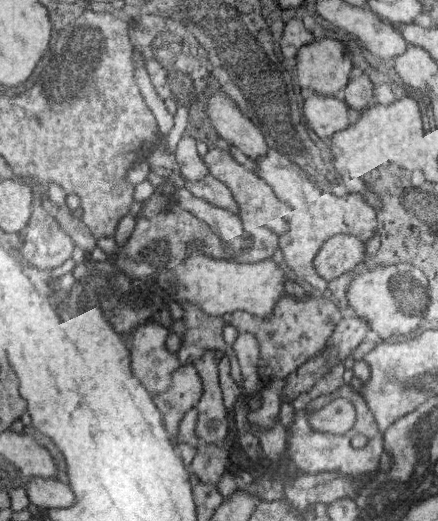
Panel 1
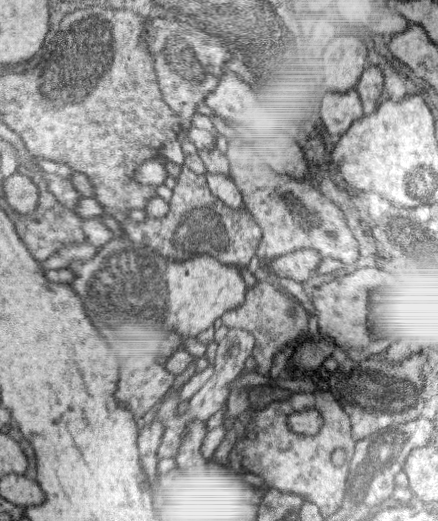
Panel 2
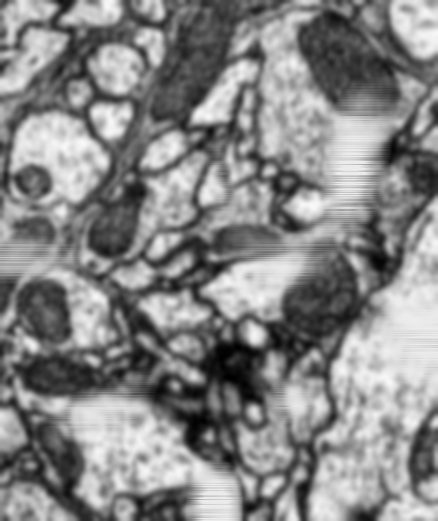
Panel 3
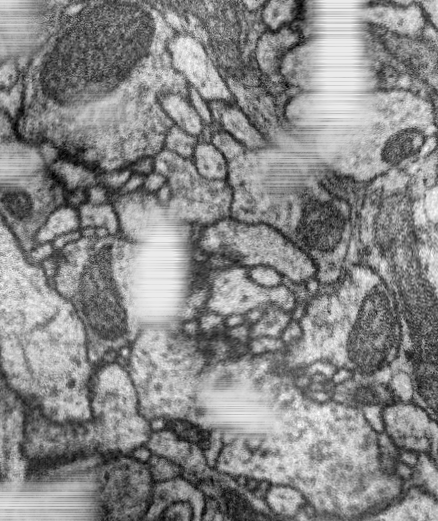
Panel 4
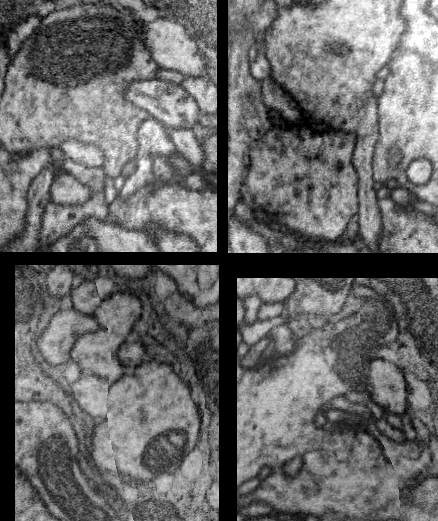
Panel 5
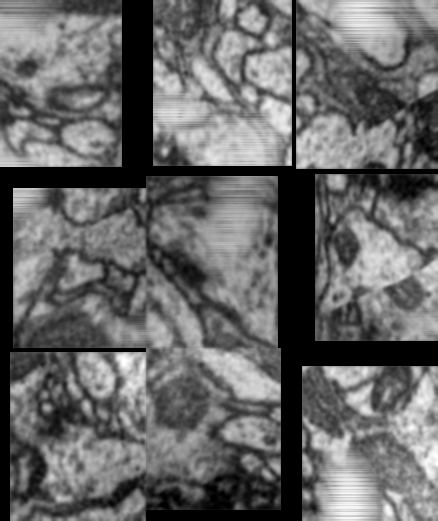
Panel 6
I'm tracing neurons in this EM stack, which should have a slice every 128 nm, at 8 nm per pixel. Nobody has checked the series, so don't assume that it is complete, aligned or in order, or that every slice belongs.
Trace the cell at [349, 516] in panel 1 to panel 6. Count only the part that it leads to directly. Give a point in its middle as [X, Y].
[86, 137]

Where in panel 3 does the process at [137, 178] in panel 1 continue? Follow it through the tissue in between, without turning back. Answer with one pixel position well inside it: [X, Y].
[307, 207]

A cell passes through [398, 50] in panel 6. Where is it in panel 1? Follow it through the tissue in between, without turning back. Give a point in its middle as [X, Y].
[437, 45]

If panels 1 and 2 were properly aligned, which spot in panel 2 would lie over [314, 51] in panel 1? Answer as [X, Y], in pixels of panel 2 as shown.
[343, 42]

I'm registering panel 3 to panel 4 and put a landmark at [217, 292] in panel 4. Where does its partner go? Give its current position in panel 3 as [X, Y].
[211, 292]

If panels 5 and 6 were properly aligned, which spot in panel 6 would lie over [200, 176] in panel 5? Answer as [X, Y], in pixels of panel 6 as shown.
[51, 199]

